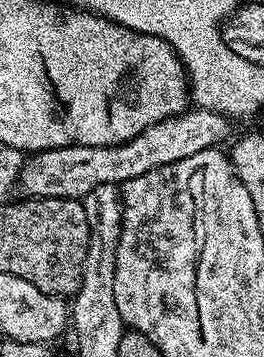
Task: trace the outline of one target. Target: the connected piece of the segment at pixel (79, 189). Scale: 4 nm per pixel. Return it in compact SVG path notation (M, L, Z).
M194 106L192 109L186 109L181 115L164 119L143 129L143 133L139 133L119 145L110 147L75 145L74 147L56 147L50 151L38 151L26 160L18 179L18 186L20 190L25 190L24 194L29 197L81 200L87 193L91 193L91 189L95 189L99 185L111 185L112 183L124 185L135 177L143 177L143 173L151 173L151 169L155 169L159 165L171 165L175 161L183 161L183 157L195 157L195 153L203 153L212 147L220 148L221 142L232 133L232 126L234 127L234 124L229 116L220 115L211 109Z

